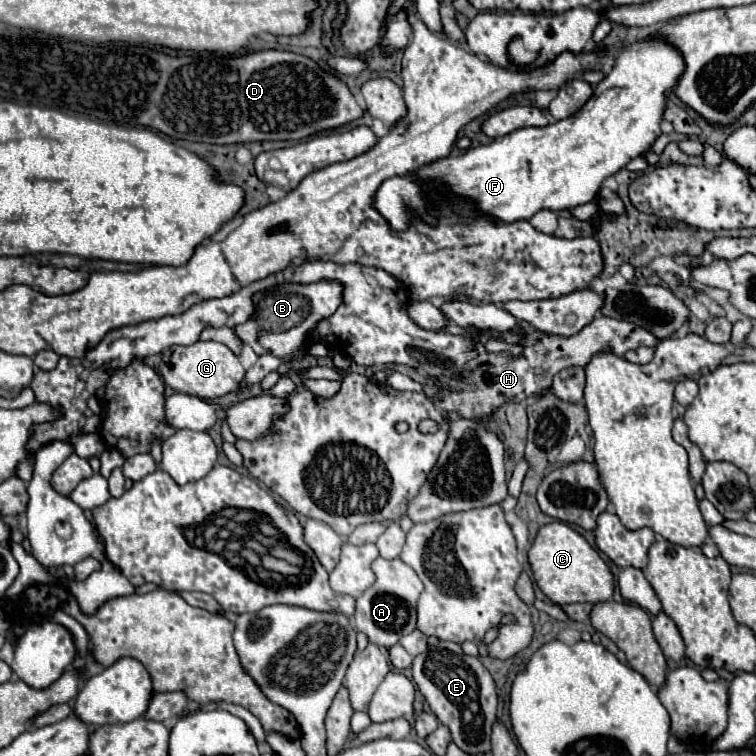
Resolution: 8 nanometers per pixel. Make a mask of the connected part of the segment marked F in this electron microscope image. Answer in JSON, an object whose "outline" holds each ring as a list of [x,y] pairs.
{"outline":[[[636,42],[620,52],[612,72],[594,88],[592,98],[572,116],[558,120],[556,124],[550,124],[546,128],[514,130],[486,146],[468,148],[460,156],[446,156],[442,160],[424,164],[422,168],[404,176],[388,178],[376,190],[372,208],[380,212],[394,230],[404,232],[410,228],[416,216],[428,226],[438,224],[438,218],[430,214],[430,196],[436,186],[446,186],[448,196],[462,196],[466,200],[472,200],[480,214],[486,214],[502,224],[528,220],[538,210],[558,212],[592,202],[604,178],[616,174],[632,158],[646,152],[660,136],[660,120],[666,106],[666,94],[672,92],[672,86],[676,86],[676,78],[680,78],[682,72],[684,60],[680,58],[680,54],[676,54],[676,50],[672,50],[672,46],[668,46],[668,42]]]}

